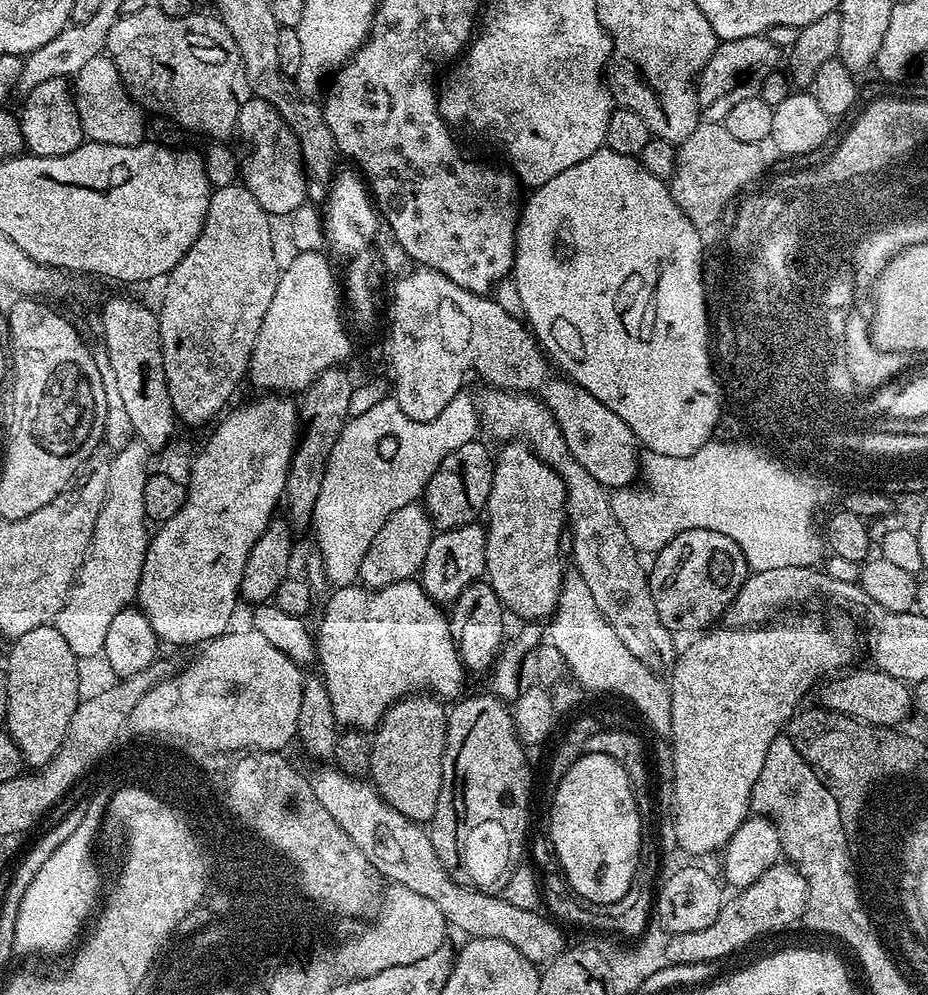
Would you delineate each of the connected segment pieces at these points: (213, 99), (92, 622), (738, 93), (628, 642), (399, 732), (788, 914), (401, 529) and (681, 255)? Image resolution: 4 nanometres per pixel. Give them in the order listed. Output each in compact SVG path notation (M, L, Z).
M147 6L134 14L117 18L106 38L105 49L118 70L120 81L141 108L156 116L168 117L181 129L188 131L189 128L200 136L209 136L209 141L224 142L238 128L241 101L236 100L236 92L232 87L236 84L236 72L238 76L241 67L240 51L219 15L211 15L203 16L200 10L196 10L191 16L170 18L170 14L162 14L160 8Z
M135 438L111 457L110 490L98 514L98 522L94 522L92 544L88 547L84 563L76 571L72 589L54 621L58 634L66 638L66 643L77 658L101 655L110 622L114 622L114 614L136 600L136 588L140 584L150 539L150 524L142 506L142 490L150 475L148 459L148 448Z
M767 35L725 40L717 43L714 54L704 63L704 69L698 77L698 91L701 105L712 104L712 109L707 109L706 116L709 121L722 122L736 100L746 98L753 90L759 89L766 82L770 73L781 67L780 56L782 50L768 40Z
M487 389L482 398L478 400L478 411L480 413L483 431L488 431L494 439L499 442L519 442L528 445L532 452L542 462L546 462L555 472L560 475L564 483L564 489L568 497L564 503L566 513L566 524L570 529L570 540L572 536L572 560L576 563L575 571L590 586L590 594L598 606L598 610L606 618L606 622L618 634L622 646L634 654L649 668L653 670L671 669L677 655L678 647L674 641L673 633L662 626L662 618L658 618L658 610L654 610L654 598L650 598L650 586L648 585L648 572L640 565L641 557L638 555L635 546L626 538L626 530L614 518L614 510L609 493L597 480L574 458L572 451L568 449L566 438L562 438L562 430L557 420L550 414L550 410L543 401L528 393L506 392L500 389Z
M413 694L386 710L371 737L371 783L376 792L399 814L418 825L431 821L442 790L442 762L448 737L448 712L432 694Z
M787 862L771 864L758 879L735 893L736 897L725 899L720 907L720 916L706 930L694 930L690 934L677 934L679 939L672 943L668 954L678 966L685 964L708 964L720 960L731 952L747 946L751 940L767 932L780 932L803 917L808 901L805 878Z
M423 503L407 504L390 518L374 534L374 542L370 542L370 550L362 557L359 583L366 588L381 588L394 582L411 580L426 562L426 550L430 550L430 542L434 535L434 525Z
M607 146L599 148L590 158L582 158L578 166L562 170L542 186L531 189L528 201L523 201L520 219L516 225L516 257L510 276L516 282L522 300L522 316L541 349L554 361L555 367L573 384L580 385L602 406L610 406L647 451L667 456L688 456L700 447L700 440L708 436L708 428L714 423L716 384L710 382L712 358L706 350L710 341L710 311L705 289L706 259L704 244L700 241L701 229L692 225L691 218L674 202L671 187L665 181L654 178L650 170L640 165L639 159L618 154Z

